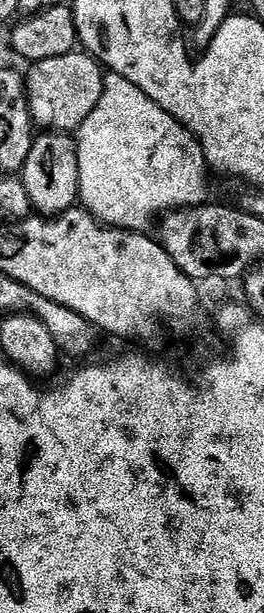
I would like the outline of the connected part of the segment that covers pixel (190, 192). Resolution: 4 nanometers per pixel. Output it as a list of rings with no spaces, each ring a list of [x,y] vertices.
[[[110,73],[105,79],[105,92],[95,112],[91,112],[91,116],[87,116],[87,120],[83,120],[83,124],[75,132],[75,141],[77,143],[77,155],[79,156],[79,202],[89,213],[94,214],[102,224],[106,226],[115,226],[118,230],[136,230],[138,232],[148,231],[149,225],[162,212],[172,212],[175,210],[184,210],[186,208],[196,208],[206,201],[205,198],[209,194],[209,186],[205,183],[205,174],[207,175],[207,163],[205,160],[205,150],[200,142],[191,133],[186,126],[179,124],[179,120],[175,120],[163,108],[159,108],[159,104],[155,104],[155,100],[151,100],[142,92],[135,84],[128,82],[126,78],[120,78],[115,73]]]

